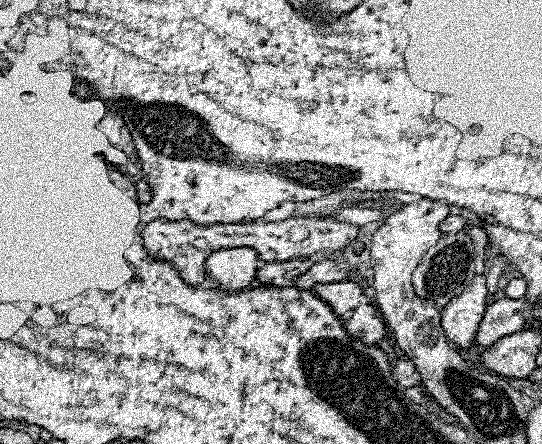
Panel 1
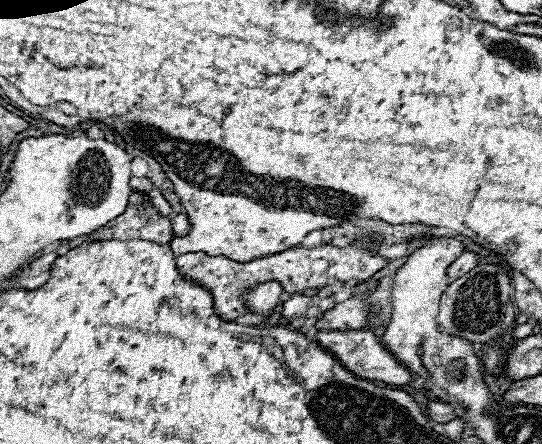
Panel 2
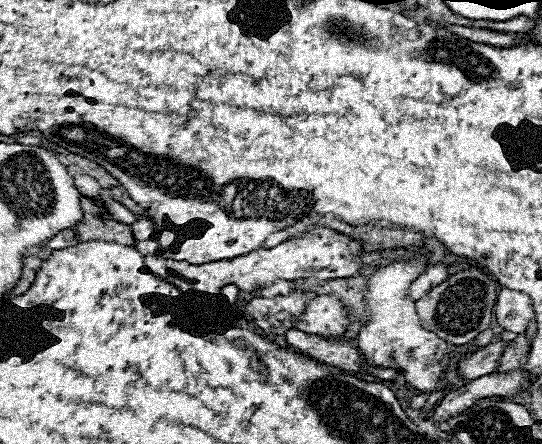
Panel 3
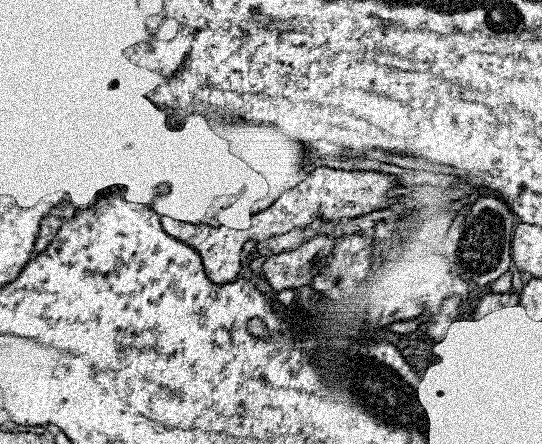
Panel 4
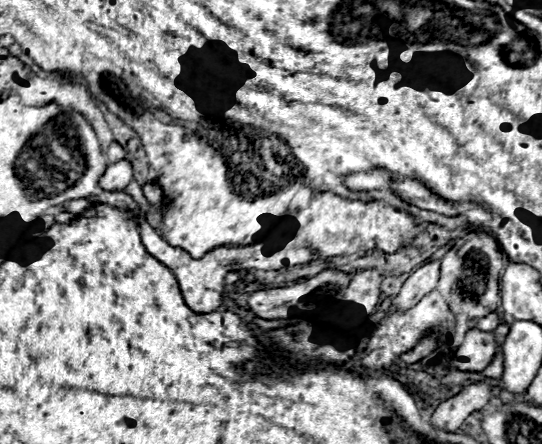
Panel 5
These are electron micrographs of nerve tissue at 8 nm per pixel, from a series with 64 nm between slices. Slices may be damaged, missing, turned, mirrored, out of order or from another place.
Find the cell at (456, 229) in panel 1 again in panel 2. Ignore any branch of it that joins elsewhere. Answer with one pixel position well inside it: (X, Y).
(469, 261)

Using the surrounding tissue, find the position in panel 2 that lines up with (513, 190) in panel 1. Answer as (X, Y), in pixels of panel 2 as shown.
(531, 227)

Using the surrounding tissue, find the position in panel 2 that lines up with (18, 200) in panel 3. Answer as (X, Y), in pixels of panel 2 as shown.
(75, 198)

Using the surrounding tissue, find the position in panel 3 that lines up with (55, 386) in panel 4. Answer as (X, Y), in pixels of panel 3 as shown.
(33, 427)

